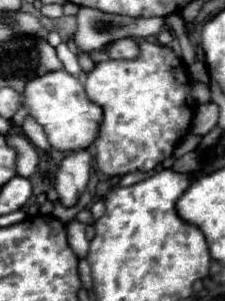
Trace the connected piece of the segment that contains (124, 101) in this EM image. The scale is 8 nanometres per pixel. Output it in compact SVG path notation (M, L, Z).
M141 42L139 48L143 54L135 60L107 60L99 62L91 74L87 74L85 92L87 98L103 108L103 122L99 128L99 136L95 140L97 152L97 166L107 176L123 176L127 172L151 172L157 164L167 160L175 146L181 142L183 136L189 134L191 118L193 118L193 98L189 90L187 68L179 60L179 56L165 46Z

